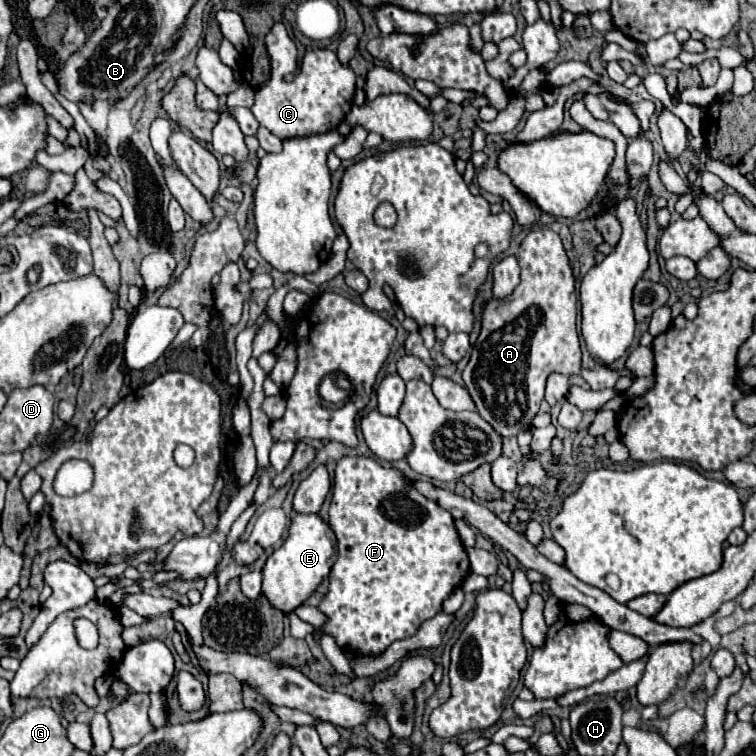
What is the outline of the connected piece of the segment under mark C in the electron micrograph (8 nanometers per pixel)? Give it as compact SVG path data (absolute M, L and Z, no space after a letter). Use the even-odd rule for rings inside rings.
M276 23L264 39L266 51L272 63L272 77L256 91L256 101L252 107L254 117L262 127L278 135L280 139L308 137L334 131L352 107L356 75L350 67L340 65L334 51L316 49L308 51L296 69L296 45L290 39L286 27ZM292 75L292 79L284 79ZM318 115L318 117L316 117Z

